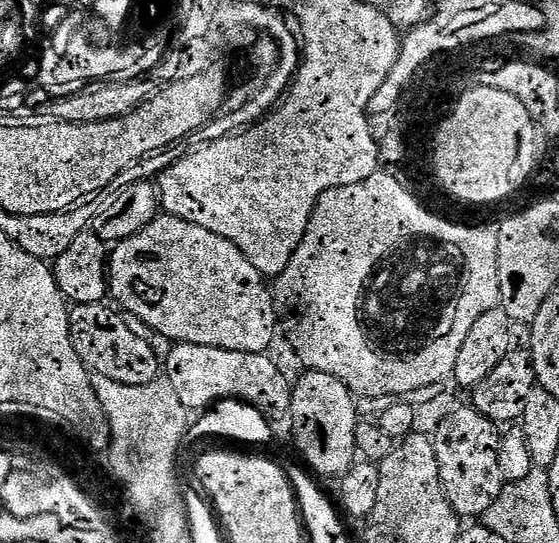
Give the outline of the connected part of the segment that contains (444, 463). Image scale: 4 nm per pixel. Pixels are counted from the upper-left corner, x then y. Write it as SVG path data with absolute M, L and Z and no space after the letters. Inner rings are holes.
M471 405L447 413L434 428L435 451L438 453L439 472L443 478L443 491L451 508L460 517L482 517L501 497L509 480L503 472L500 428L486 419Z

